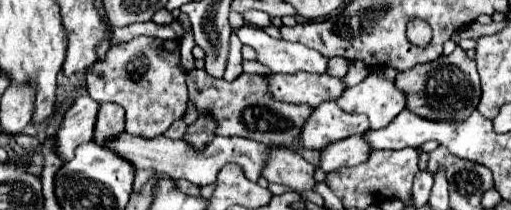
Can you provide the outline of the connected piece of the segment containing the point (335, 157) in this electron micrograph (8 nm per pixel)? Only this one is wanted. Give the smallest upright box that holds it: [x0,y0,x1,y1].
[321,135,371,173]

